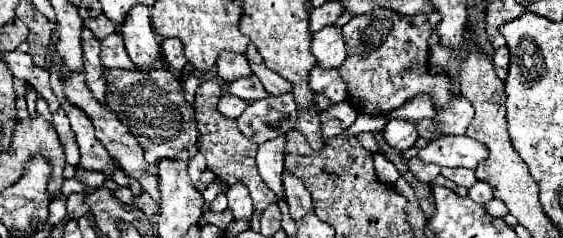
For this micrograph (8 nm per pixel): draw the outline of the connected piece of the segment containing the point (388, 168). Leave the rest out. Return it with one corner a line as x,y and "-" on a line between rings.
377,153
373,159
375,159
375,169
379,175
379,181
383,181
387,185
395,185
397,177
399,177
399,171
395,169
395,165
383,153

